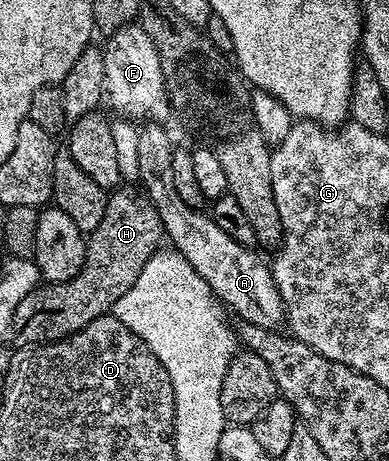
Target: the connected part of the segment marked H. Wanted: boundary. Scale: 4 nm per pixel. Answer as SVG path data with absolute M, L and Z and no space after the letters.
M115 190L108 195L105 215L101 217L101 226L97 226L97 230L89 233L89 239L86 241L87 258L79 273L71 279L75 286L69 290L66 287L65 290L55 290L57 306L63 308L65 316L73 318L73 331L75 332L89 326L89 322L93 322L99 316L108 315L114 309L117 298L121 298L121 294L125 294L125 290L129 290L129 286L137 282L137 274L141 274L145 262L149 262L151 255L160 247L159 239L161 241L164 239L165 233L161 218L146 195L134 196L131 192L123 191Z

